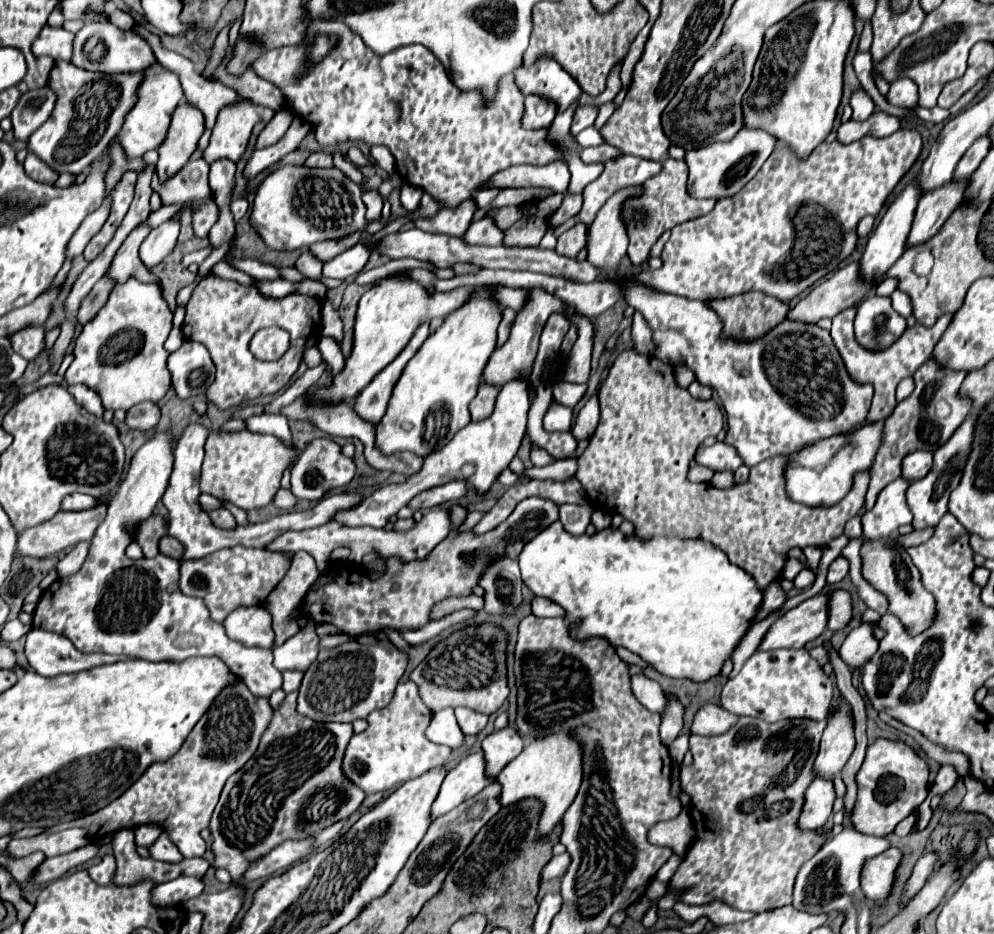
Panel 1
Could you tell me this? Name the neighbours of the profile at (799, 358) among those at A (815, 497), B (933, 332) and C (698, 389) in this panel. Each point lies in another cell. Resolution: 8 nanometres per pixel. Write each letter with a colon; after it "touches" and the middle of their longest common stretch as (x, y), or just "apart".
A: touches (821, 438)
B: touches (849, 374)
C: touches (703, 383)

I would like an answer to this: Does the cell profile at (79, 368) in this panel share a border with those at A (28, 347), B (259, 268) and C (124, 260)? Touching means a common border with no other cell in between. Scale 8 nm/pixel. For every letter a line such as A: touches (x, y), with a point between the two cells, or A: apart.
A: apart
B: apart
C: touches (140, 280)

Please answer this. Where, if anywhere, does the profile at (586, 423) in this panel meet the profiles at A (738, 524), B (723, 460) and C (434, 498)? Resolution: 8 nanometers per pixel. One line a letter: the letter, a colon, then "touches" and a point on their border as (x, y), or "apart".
A: touches (599, 416)
B: apart
C: apart

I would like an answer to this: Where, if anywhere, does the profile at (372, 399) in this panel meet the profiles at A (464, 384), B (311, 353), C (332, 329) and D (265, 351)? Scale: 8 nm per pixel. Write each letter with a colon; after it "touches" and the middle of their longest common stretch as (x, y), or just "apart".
A: touches (399, 378)
B: apart
C: apart
D: apart

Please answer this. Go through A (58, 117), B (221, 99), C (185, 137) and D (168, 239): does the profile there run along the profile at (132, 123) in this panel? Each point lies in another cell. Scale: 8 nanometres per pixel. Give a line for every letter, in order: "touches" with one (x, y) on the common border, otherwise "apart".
A: touches (131, 107)
B: touches (175, 73)
C: touches (170, 123)
D: apart

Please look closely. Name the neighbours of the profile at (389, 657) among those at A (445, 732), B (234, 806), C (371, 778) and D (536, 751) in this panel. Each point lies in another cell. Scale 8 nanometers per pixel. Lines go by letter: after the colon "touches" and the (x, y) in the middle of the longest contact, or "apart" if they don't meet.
A: apart
B: touches (314, 719)
C: touches (386, 705)
D: apart

